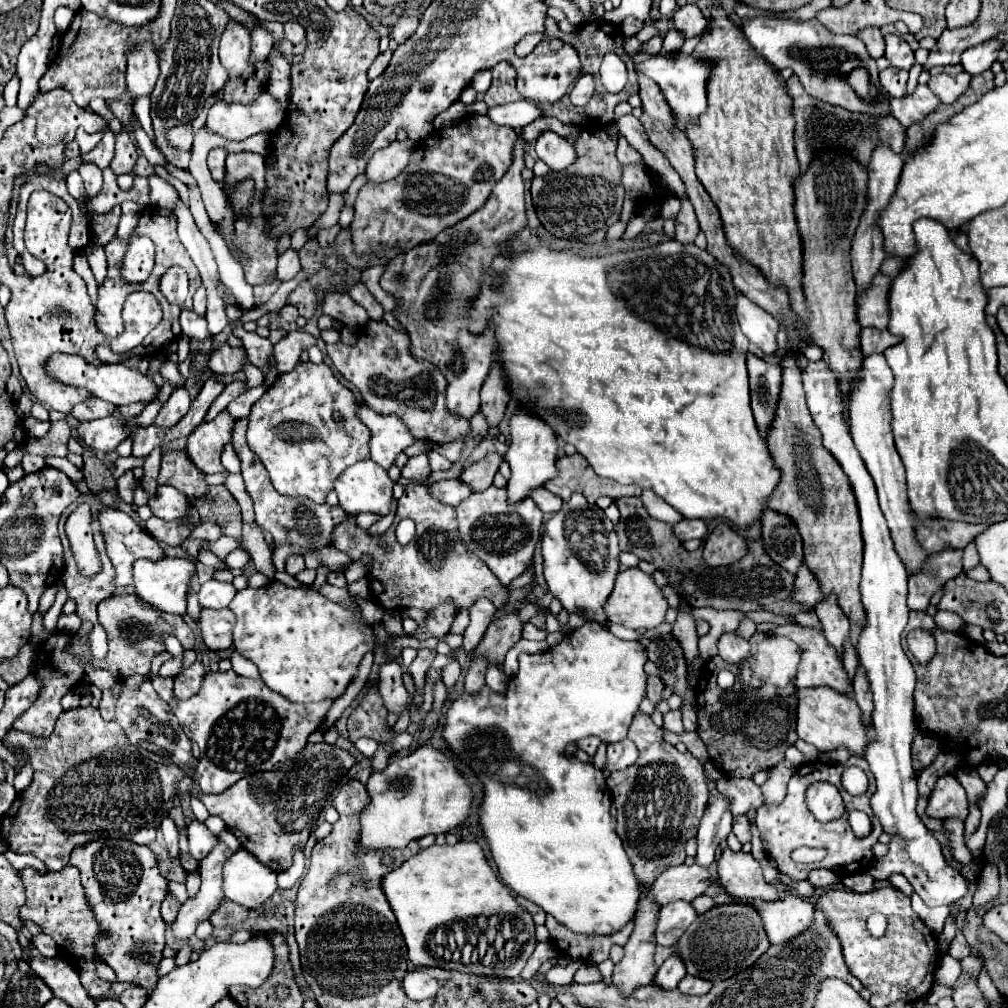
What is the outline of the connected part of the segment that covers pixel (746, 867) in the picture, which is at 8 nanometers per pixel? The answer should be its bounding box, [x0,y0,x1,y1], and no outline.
[718,848,778,900]

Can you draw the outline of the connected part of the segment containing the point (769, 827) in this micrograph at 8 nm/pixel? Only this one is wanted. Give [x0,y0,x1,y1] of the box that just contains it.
[756,756,882,880]

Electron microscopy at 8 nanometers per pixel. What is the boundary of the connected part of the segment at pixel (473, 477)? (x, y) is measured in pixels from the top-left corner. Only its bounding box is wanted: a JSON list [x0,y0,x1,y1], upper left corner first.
[460,452,502,492]

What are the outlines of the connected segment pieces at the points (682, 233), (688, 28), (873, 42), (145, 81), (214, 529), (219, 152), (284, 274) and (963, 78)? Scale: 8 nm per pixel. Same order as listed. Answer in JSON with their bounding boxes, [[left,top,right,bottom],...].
[[676,200,700,244],[672,4,708,38],[856,28,884,58],[126,44,158,98],[192,522,222,540],[208,148,228,182],[278,248,300,280],[928,72,970,104]]

